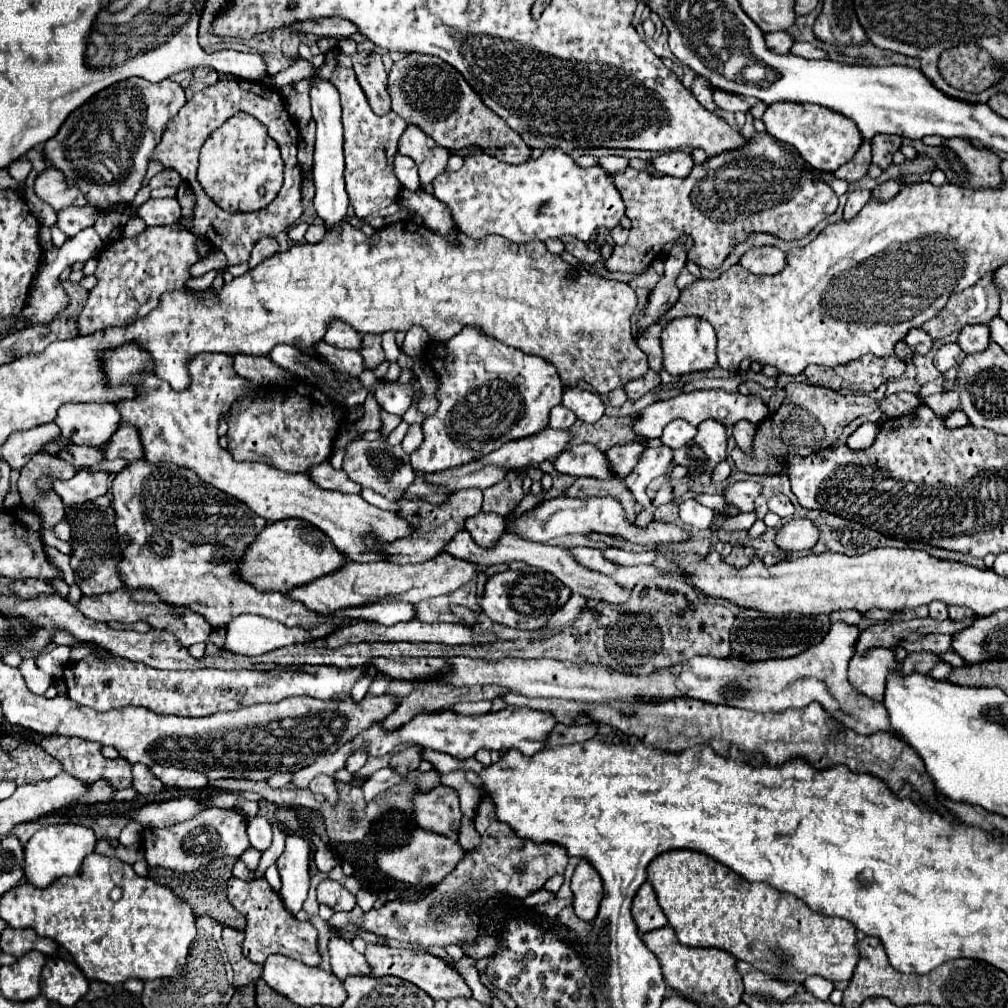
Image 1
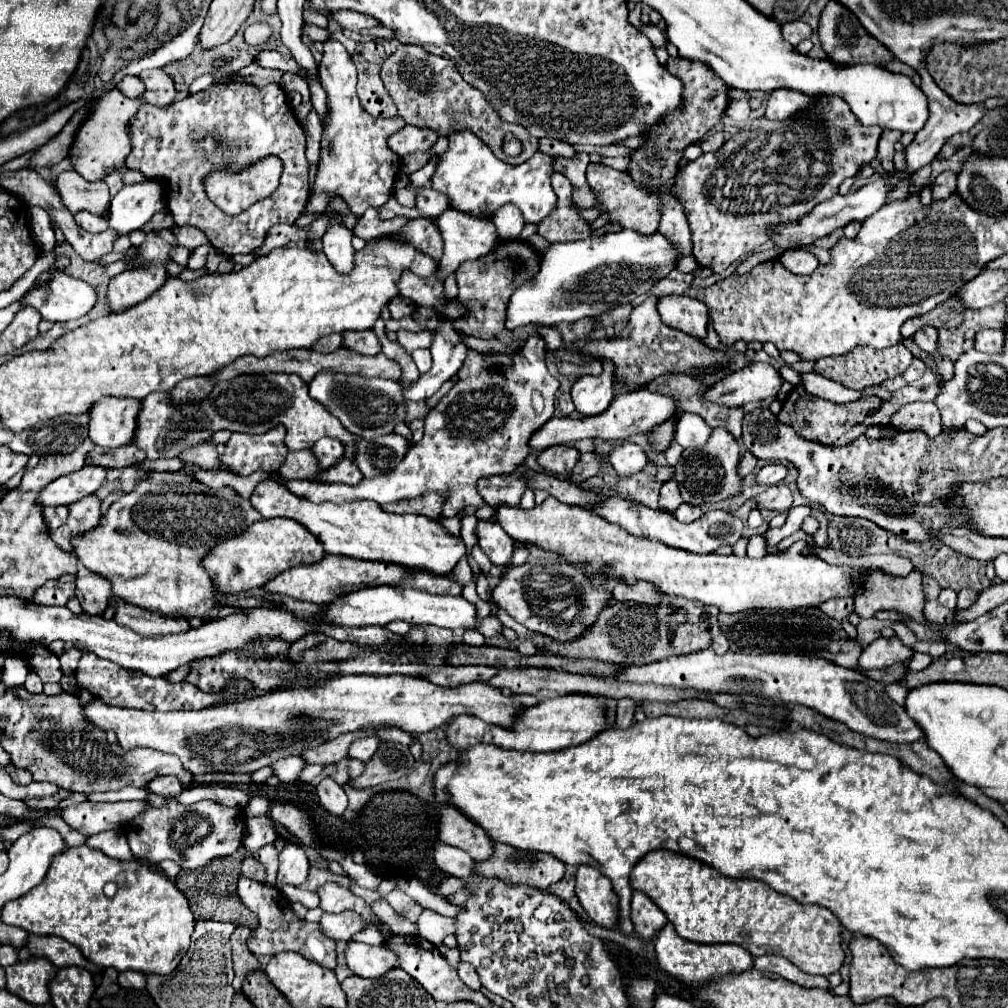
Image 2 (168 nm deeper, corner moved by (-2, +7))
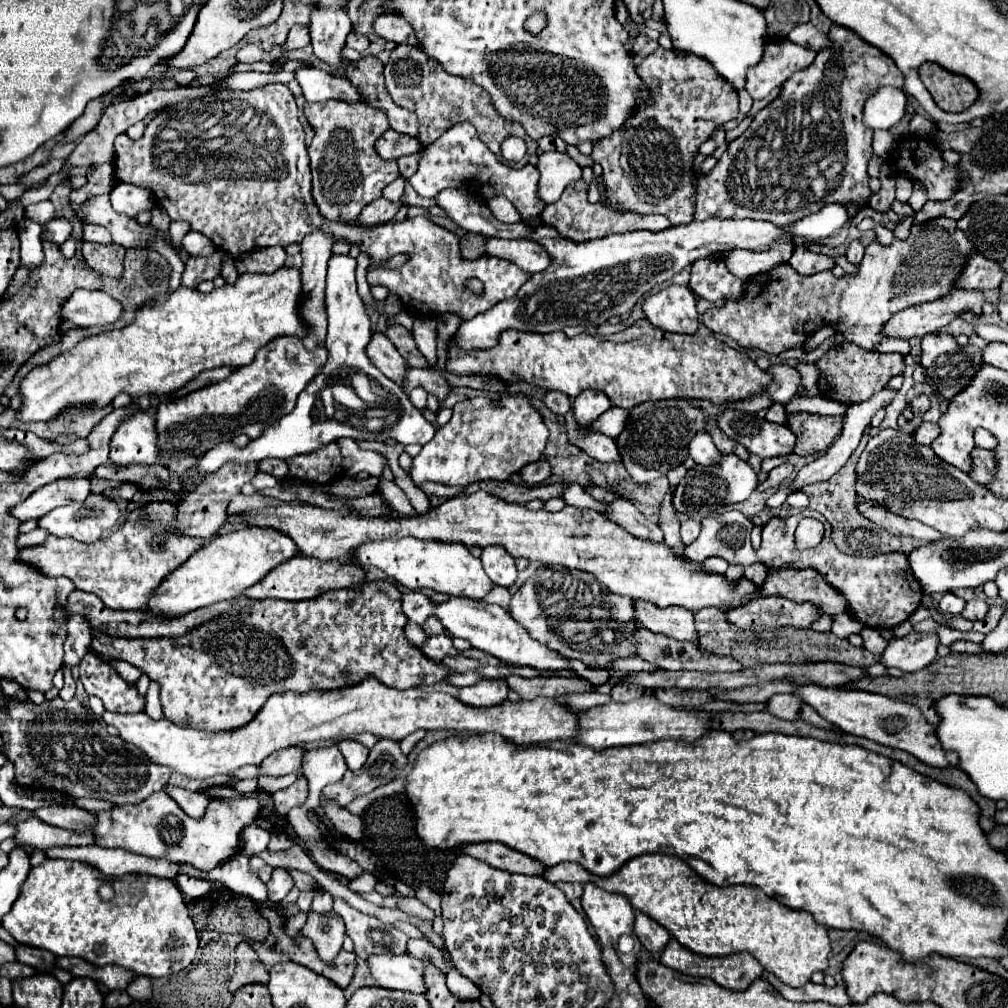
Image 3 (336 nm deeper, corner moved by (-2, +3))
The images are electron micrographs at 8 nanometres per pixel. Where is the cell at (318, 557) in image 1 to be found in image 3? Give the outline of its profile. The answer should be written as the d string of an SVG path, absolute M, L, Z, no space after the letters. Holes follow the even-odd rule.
M246 526L236 532L220 534L210 544L192 554L176 572L172 572L164 584L154 592L148 610L164 616L184 616L192 610L236 598L256 582L260 582L272 568L298 556L296 544L276 528Z

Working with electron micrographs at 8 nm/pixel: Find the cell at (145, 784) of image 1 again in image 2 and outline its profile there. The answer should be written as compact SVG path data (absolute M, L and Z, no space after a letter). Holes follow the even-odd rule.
M160 776L160 778L154 778L154 782L148 784L148 788L154 792L154 794L160 794L164 798L174 798L182 792L182 784L178 778L174 776Z

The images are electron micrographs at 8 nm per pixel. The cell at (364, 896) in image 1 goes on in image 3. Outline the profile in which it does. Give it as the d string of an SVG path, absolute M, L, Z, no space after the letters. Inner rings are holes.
M442 948L440 952L442 952L444 964L446 964L446 968L448 968L448 974L446 974L446 984L448 984L450 992L452 992L454 996L462 998L462 1000L474 1000L474 998L478 998L478 996L480 996L478 986L474 986L474 982L472 982L472 980L464 978L464 976L462 976L462 974L454 968L452 958L450 958L450 954L448 954L448 950L446 950L446 948Z

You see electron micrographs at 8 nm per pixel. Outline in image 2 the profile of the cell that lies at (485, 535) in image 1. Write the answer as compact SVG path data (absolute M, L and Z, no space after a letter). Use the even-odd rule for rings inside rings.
M478 522L478 540L480 548L486 552L490 562L494 566L508 568L512 566L512 552L514 552L514 542L508 538L508 534L502 530L498 522Z

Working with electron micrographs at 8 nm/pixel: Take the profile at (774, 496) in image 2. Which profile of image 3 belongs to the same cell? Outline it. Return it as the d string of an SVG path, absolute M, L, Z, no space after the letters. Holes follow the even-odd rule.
M792 492L792 494L788 494L788 498L786 498L786 502L784 502L786 506L792 506L792 508L806 508L808 506L808 498L806 498L806 494L804 492Z

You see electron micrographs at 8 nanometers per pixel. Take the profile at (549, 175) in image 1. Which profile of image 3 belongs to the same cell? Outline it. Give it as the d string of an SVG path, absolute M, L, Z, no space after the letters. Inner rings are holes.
M462 122L462 124L454 124L440 140L424 148L420 166L416 174L410 178L410 184L420 196L426 198L434 198L438 192L446 188L466 190L468 194L484 202L488 202L494 196L506 196L518 208L522 220L530 222L538 218L546 208L546 202L540 200L538 196L538 180L540 180L540 172L532 164L526 164L522 170L514 170L502 164L478 138L478 132L468 122Z

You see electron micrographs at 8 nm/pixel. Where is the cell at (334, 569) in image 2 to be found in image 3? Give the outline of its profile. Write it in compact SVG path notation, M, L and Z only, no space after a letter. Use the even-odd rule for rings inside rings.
M294 556L292 560L284 562L284 566L276 566L262 582L258 582L256 586L248 588L244 592L244 596L256 598L256 600L266 600L266 598L276 598L276 600L310 600L310 598L318 598L320 594L324 594L330 588L348 588L348 586L358 586L360 582L366 580L366 572L360 564L342 564L342 562L322 562L316 558L308 558L308 556Z

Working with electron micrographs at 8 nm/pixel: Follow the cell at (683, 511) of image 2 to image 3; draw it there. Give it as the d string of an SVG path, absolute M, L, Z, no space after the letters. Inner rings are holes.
M686 520L686 522L682 522L680 536L682 536L682 542L684 542L684 544L690 544L692 540L696 540L698 534L700 534L700 522L696 522L696 520Z

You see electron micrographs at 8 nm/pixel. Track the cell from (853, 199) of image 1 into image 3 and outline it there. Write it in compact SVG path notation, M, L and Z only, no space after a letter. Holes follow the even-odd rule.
M852 240L850 246L848 246L848 250L846 250L846 258L848 258L852 264L860 264L862 256L864 256L864 246L860 244L860 240Z

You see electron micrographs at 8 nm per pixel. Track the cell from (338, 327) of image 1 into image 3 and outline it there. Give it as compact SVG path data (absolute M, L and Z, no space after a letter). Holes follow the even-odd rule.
M382 332L372 334L372 340L366 346L366 354L382 374L400 384L406 370L406 362Z

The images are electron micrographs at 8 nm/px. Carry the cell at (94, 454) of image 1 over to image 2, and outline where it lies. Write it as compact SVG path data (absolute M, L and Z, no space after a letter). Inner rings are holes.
M136 444L122 446L120 450L104 450L96 448L92 454L88 454L88 464L102 466L102 468L126 468L126 466L138 466L146 460L144 450L140 450Z

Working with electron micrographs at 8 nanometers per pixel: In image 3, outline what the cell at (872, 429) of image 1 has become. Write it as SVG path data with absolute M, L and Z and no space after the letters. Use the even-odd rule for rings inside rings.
M922 422L918 428L914 428L912 436L918 444L924 444L924 446L930 446L930 442L940 434L940 426L938 424L932 424L932 422Z

